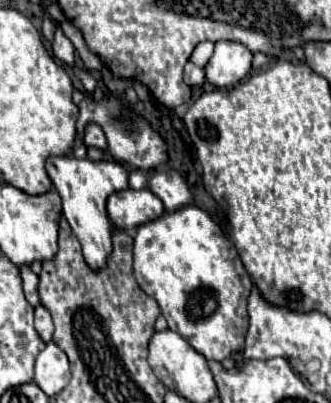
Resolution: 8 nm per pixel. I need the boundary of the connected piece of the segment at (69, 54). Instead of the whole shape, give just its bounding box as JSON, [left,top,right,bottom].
[52,25,74,65]

